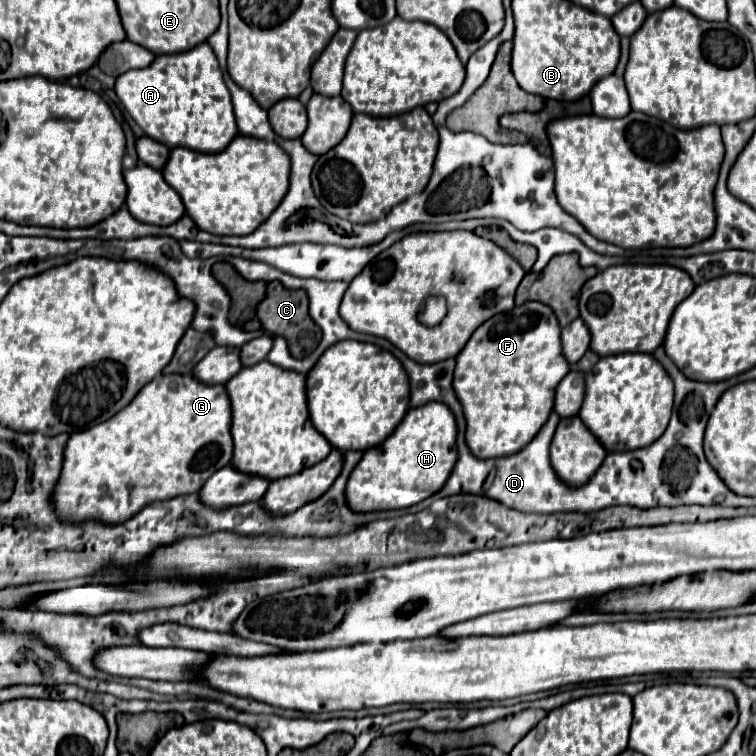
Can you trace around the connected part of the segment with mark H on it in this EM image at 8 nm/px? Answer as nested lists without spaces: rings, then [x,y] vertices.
[[[428,402],[408,410],[396,430],[376,448],[364,450],[346,482],[346,504],[352,512],[380,512],[414,506],[436,494],[456,462],[456,422],[448,406]]]

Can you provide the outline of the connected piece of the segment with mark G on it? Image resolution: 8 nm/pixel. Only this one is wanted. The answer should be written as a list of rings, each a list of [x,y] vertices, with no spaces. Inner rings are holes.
[[[160,374],[148,382],[136,398],[108,422],[100,422],[88,430],[68,438],[64,448],[64,464],[52,492],[52,506],[60,522],[82,524],[88,520],[102,524],[120,524],[138,514],[156,500],[168,500],[182,494],[194,494],[204,482],[228,466],[232,460],[230,406],[224,386],[206,386],[192,376]]]

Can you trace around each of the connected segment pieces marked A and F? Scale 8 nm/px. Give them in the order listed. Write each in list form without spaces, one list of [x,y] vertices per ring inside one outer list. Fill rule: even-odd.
[[[206,42],[188,52],[156,56],[152,66],[130,70],[116,78],[114,90],[146,136],[168,148],[216,154],[238,136],[230,92],[224,84],[218,60]]]
[[[526,302],[478,326],[456,356],[452,380],[466,418],[470,452],[480,460],[520,452],[548,420],[552,394],[568,370],[556,316],[540,302]]]

